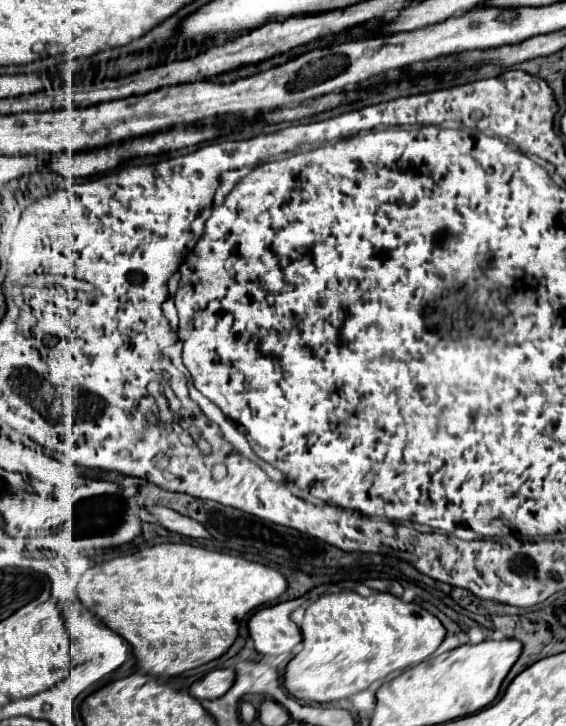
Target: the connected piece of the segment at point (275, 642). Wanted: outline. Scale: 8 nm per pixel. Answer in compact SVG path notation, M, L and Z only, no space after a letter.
M305 598L279 602L257 610L249 618L249 636L255 642L255 650L263 656L279 656L291 652L301 642L299 628L291 622L291 612L301 606Z

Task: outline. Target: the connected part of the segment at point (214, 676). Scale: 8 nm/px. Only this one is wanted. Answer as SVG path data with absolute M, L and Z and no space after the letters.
M233 668L211 670L201 680L193 682L191 696L195 696L197 700L215 700L215 698L223 696L231 688L233 682L235 682L235 670Z

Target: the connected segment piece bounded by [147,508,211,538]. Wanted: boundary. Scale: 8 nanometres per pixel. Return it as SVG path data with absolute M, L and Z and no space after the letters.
M147 508L153 516L157 516L157 520L173 532L179 532L183 536L191 536L191 538L211 538L211 534L205 530L203 524L199 524L197 520L191 520L175 510L169 508Z

